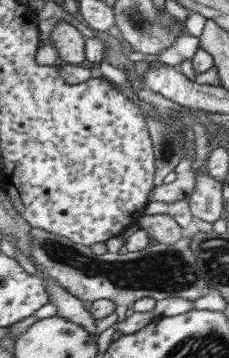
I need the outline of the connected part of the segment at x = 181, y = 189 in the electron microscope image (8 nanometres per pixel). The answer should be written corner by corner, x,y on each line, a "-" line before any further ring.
186,156
181,157
173,171
176,173
175,180
169,184
154,186
154,190
150,193
150,201
171,203
189,197
194,189
194,179
197,175
191,170
191,160

